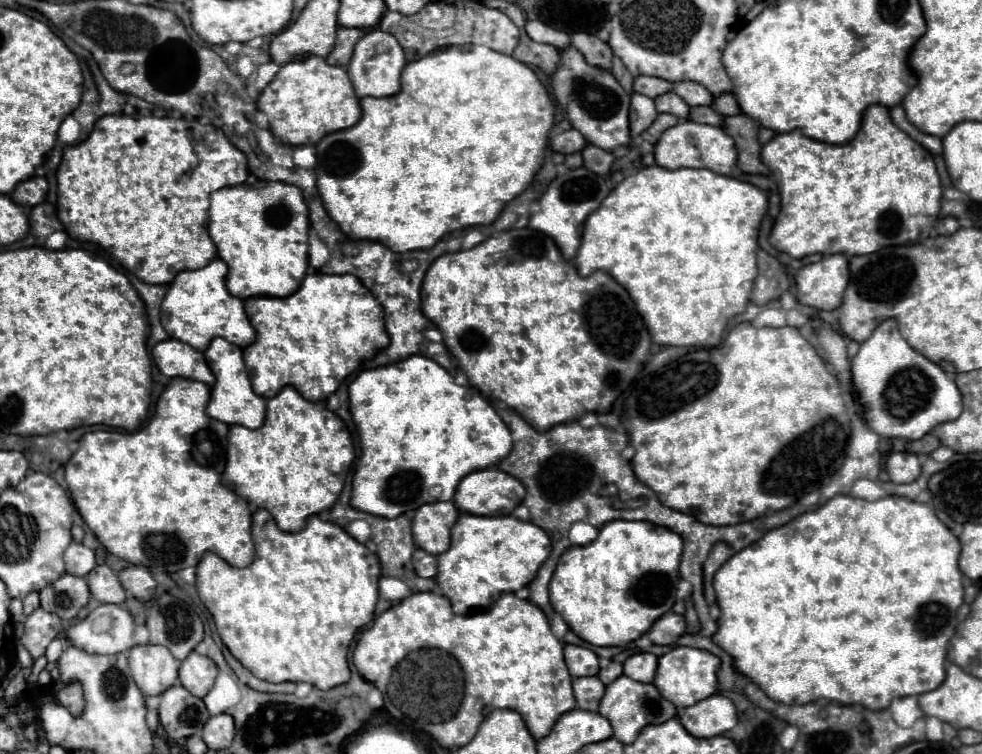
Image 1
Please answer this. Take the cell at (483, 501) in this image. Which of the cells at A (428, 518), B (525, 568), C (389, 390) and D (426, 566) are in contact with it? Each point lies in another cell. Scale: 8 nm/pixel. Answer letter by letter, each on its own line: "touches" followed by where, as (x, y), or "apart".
A: touches (455, 506)
B: touches (485, 515)
C: touches (467, 474)
D: apart

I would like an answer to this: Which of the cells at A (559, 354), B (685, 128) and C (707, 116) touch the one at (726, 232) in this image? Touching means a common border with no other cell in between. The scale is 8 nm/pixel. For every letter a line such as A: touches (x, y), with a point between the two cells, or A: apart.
A: touches (624, 290)
B: touches (694, 168)
C: apart

